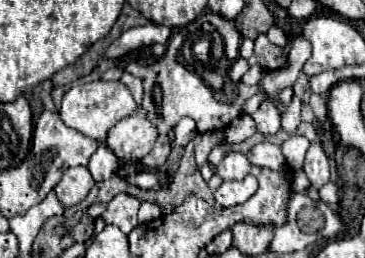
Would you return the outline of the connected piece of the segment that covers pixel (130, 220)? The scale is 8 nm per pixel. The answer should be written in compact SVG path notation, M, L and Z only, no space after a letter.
M119 193L113 201L107 203L107 209L103 213L105 223L117 225L123 233L131 233L137 225L137 211L141 207L141 201L137 197L131 197L127 193Z

